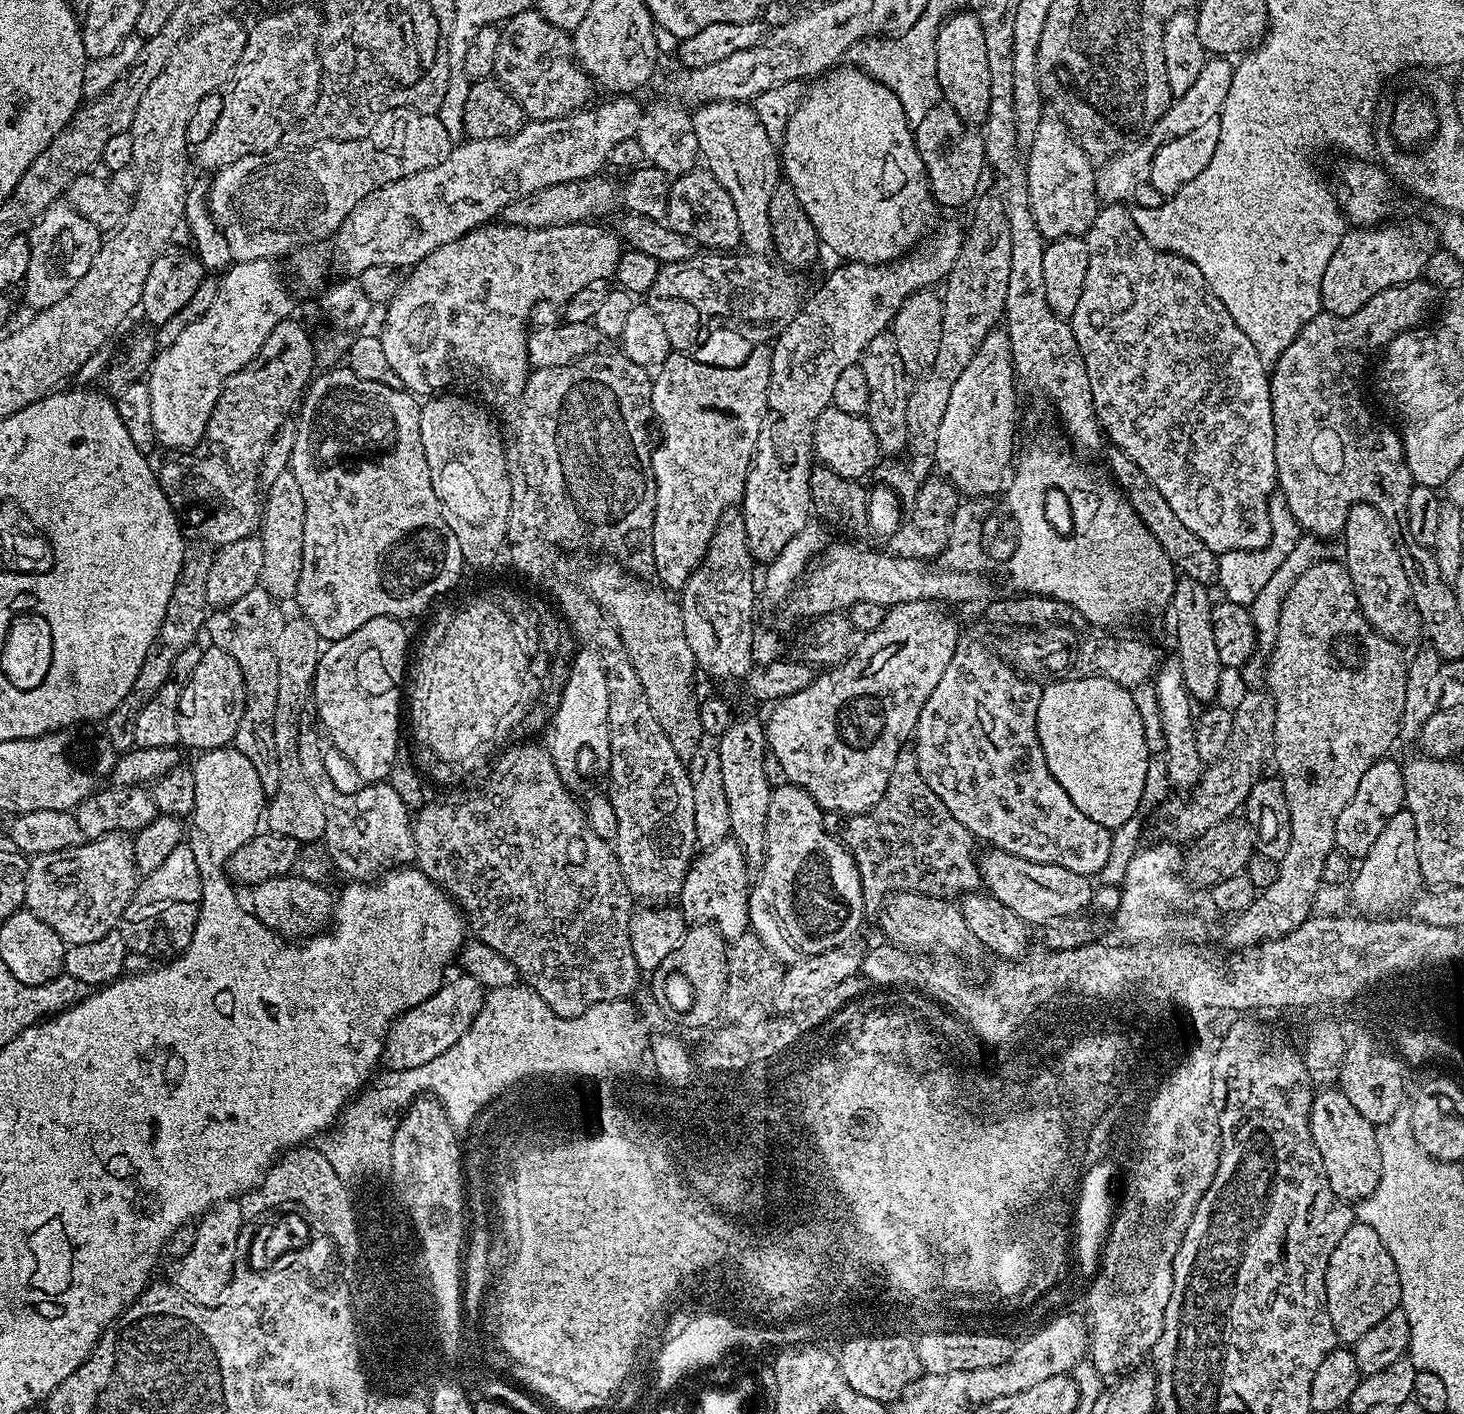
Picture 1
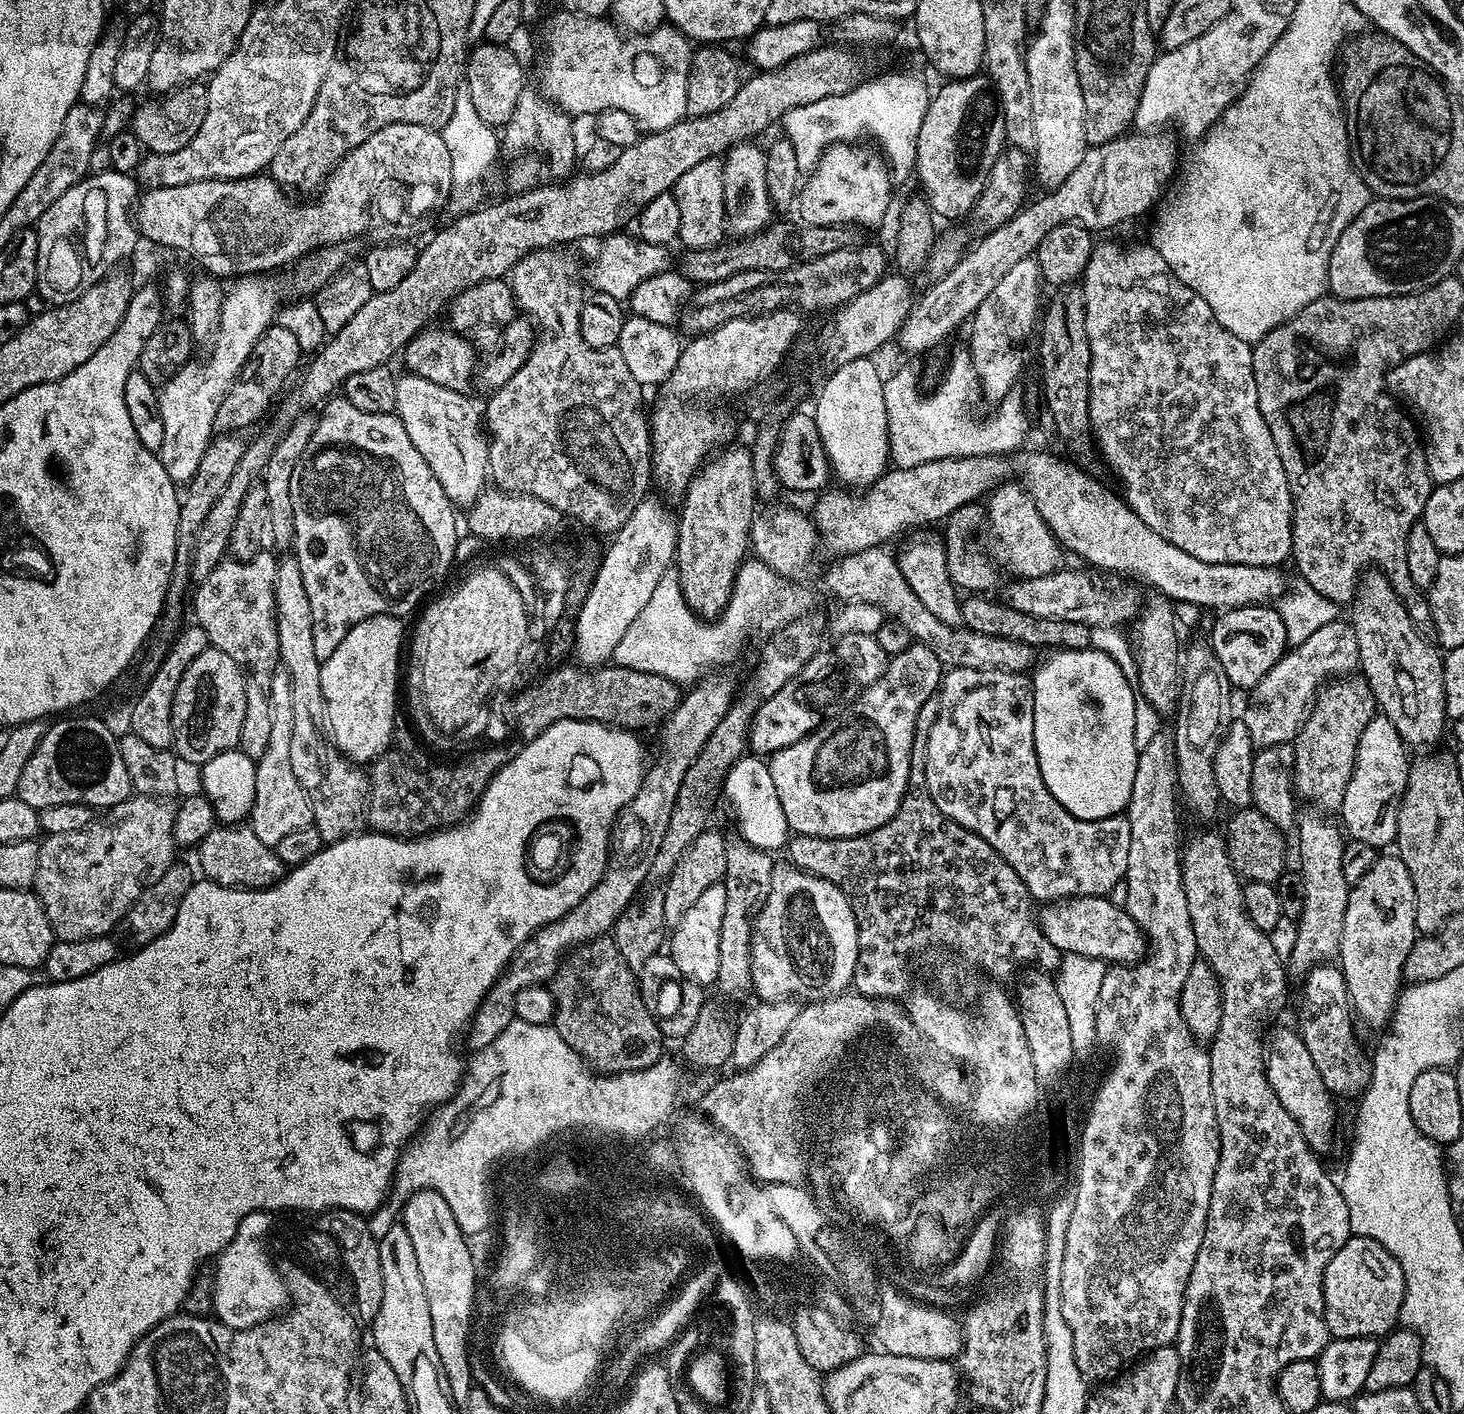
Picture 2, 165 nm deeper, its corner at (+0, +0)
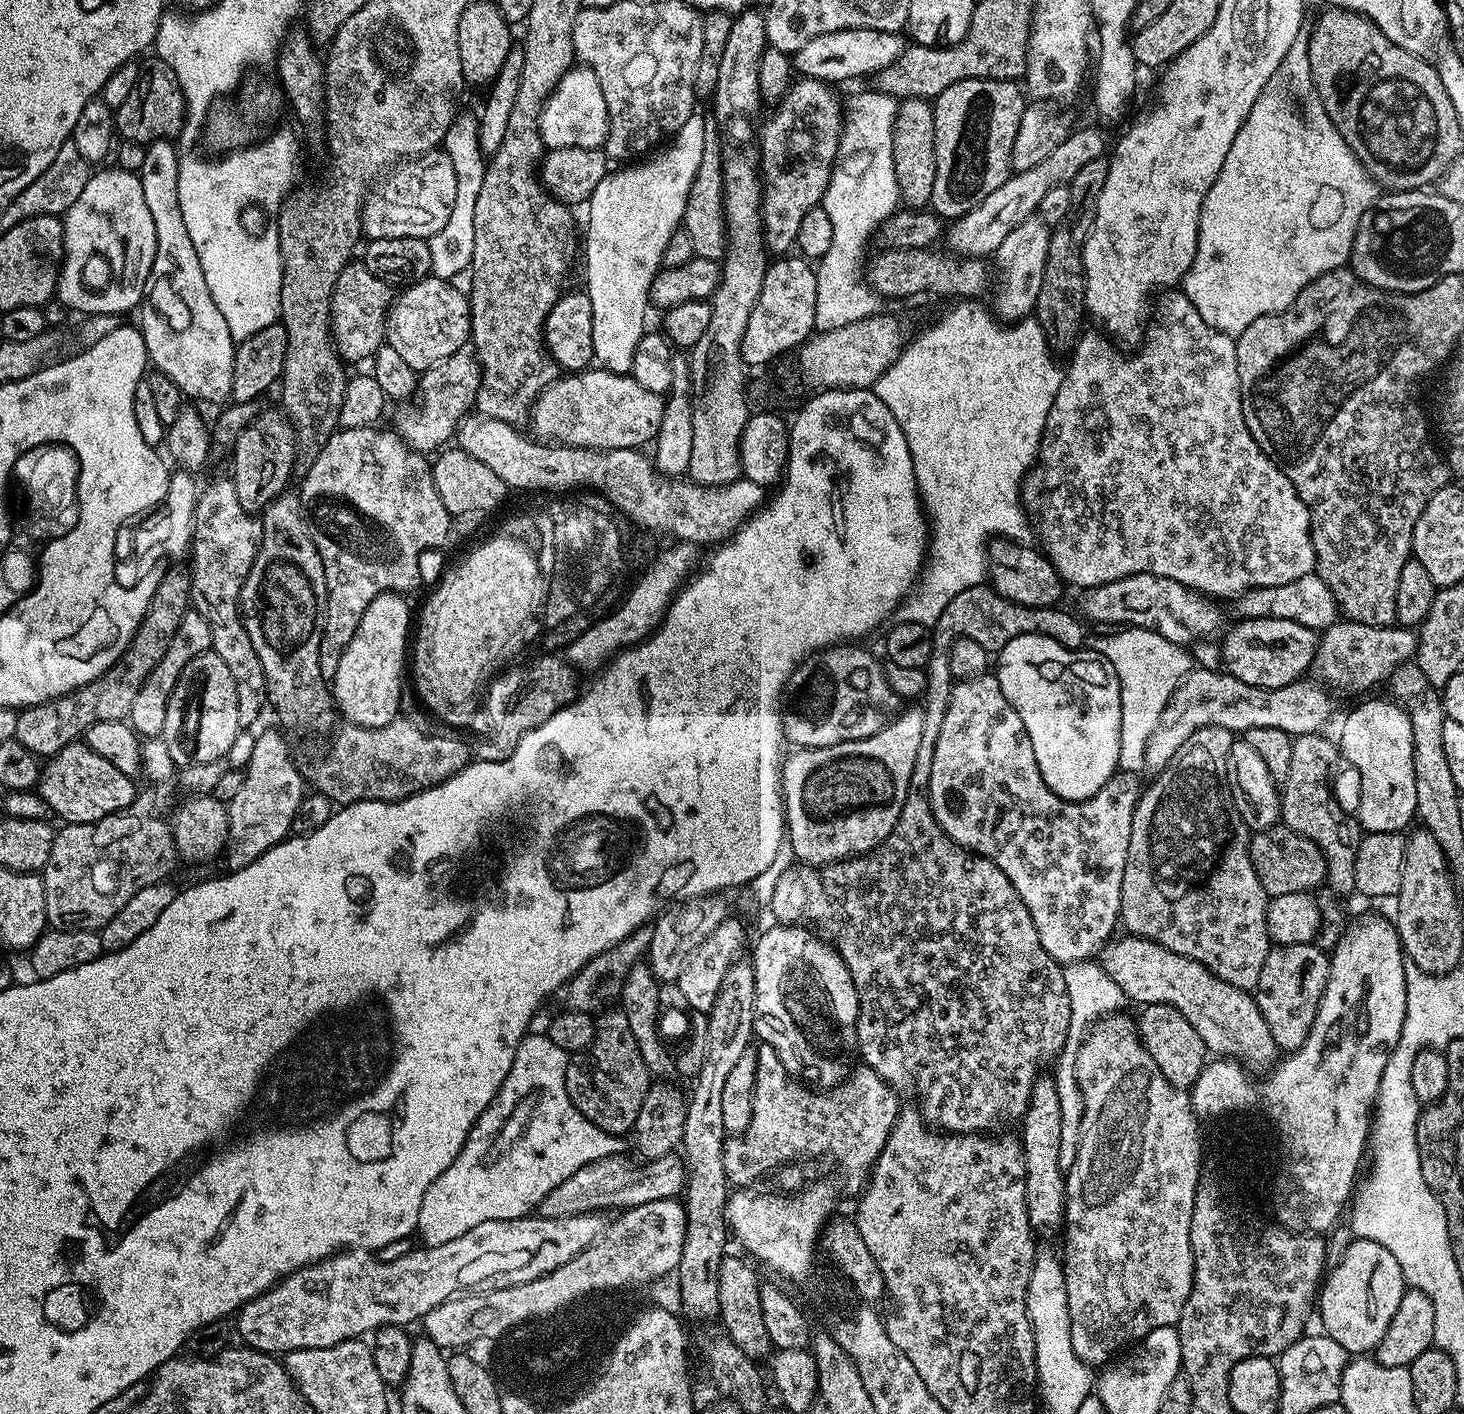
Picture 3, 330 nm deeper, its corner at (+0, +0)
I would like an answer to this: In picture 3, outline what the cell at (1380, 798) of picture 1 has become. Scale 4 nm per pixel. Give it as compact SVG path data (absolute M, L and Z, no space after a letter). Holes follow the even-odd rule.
M1391 699L1385 700L1364 700L1348 717L1344 720L1344 725L1340 728L1340 736L1338 735L1338 747L1340 755L1345 761L1348 760L1356 767L1356 772L1360 775L1360 805L1354 808L1354 815L1360 821L1360 827L1365 833L1370 832L1398 832L1403 833L1404 827L1416 816L1416 787L1414 786L1414 734L1412 733L1412 723L1408 717L1407 711L1401 705L1393 702Z

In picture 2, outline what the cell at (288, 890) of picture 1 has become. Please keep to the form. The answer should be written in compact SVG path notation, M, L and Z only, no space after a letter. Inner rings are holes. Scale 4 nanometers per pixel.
M244 822L224 824L210 830L198 845L199 852L200 868L204 871L201 873L213 884L227 888L271 888L286 875L286 866L278 858L273 845L262 842L262 838L258 838L252 827Z

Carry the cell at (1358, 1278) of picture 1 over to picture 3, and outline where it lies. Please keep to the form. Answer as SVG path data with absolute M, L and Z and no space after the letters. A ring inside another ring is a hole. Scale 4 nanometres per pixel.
M1353 1239L1352 1245L1325 1275L1318 1293L1318 1320L1320 1316L1324 1323L1323 1331L1350 1354L1371 1353L1378 1342L1382 1342L1382 1334L1390 1330L1390 1322L1398 1311L1398 1302L1402 1302L1405 1287L1402 1266L1398 1266L1398 1258L1394 1258L1386 1246L1378 1246L1378 1242L1369 1240Z

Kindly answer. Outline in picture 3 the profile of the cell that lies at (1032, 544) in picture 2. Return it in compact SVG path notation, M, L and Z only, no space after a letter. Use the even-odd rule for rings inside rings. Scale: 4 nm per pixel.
M1182 290L1165 291L1155 301L1154 319L1147 325L1146 335L1133 351L1137 351L1133 356L1123 356L1116 352L1117 345L1103 331L1095 331L1085 331L1071 349L1072 361L1068 368L1066 364L1063 369L1058 394L1054 394L1054 406L1050 406L1050 414L1046 414L1040 454L1032 469L1025 474L1024 483L1020 485L1020 499L1034 517L1035 527L1036 524L1040 527L1039 543L1065 585L1077 584L1080 590L1097 588L1106 582L1118 582L1118 578L1145 572L1174 578L1174 582L1182 582L1186 587L1209 598L1235 598L1251 588L1282 586L1285 582L1294 582L1294 578L1313 575L1316 555L1312 545L1308 507L1302 498L1298 498L1296 488L1290 478L1286 478L1280 465L1275 464L1260 449L1258 442L1254 442L1242 414L1235 339L1202 322L1202 314L1198 314L1194 302L1190 302Z

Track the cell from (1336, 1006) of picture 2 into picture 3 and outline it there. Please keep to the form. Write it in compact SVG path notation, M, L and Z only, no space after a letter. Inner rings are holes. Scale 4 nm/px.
M1315 943L1269 947L1254 995L1281 1053L1297 1052L1306 1042L1328 981L1328 962L1329 957Z

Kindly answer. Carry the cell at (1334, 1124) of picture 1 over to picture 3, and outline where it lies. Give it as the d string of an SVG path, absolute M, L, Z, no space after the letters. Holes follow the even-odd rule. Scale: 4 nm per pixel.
M1131 934L1117 935L1102 949L1102 963L1106 974L1118 982L1125 997L1137 1006L1169 1004L1174 1006L1198 1030L1198 1036L1208 1047L1209 1053L1220 1058L1239 1060L1249 1069L1268 1070L1277 1063L1278 1049L1274 1034L1258 1010L1255 995L1251 991L1230 986L1215 976L1206 966L1185 956L1166 950L1153 940Z

